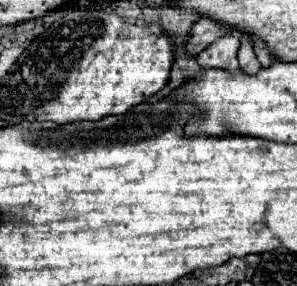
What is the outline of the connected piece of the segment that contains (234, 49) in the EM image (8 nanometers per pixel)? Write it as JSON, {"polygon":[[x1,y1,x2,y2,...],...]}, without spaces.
{"polygon":[[226,34,212,42,206,50,202,50,196,56,196,62,202,68,222,68,226,72,236,72,238,70,238,48,240,48,240,38]]}

